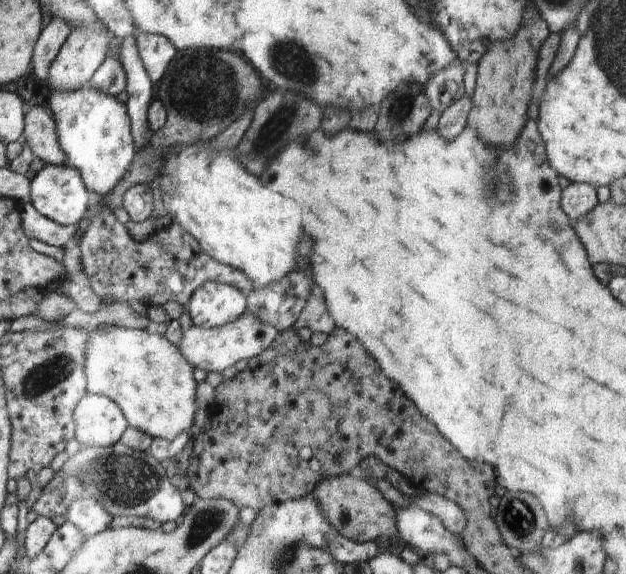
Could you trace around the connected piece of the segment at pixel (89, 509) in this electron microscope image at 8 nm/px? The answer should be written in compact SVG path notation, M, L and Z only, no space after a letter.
M83 497L69 506L67 521L87 538L106 530L112 518L97 500Z

